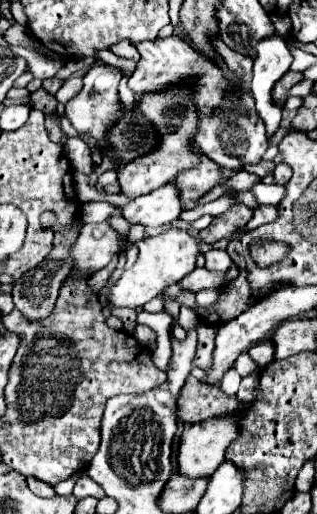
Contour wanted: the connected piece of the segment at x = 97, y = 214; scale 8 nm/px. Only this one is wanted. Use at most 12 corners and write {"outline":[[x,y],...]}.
{"outline":[[87,202],[83,222],[105,222],[117,208],[107,202]]}

